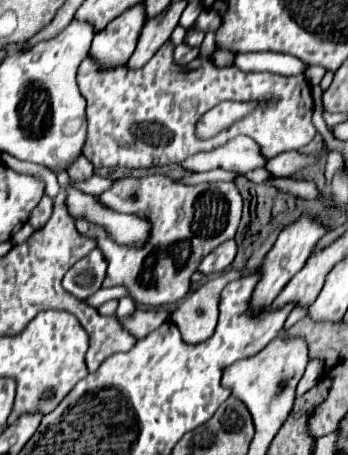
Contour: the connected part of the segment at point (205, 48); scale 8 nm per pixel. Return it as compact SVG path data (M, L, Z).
M207 32L200 46L200 58L210 58L216 50L215 33Z

